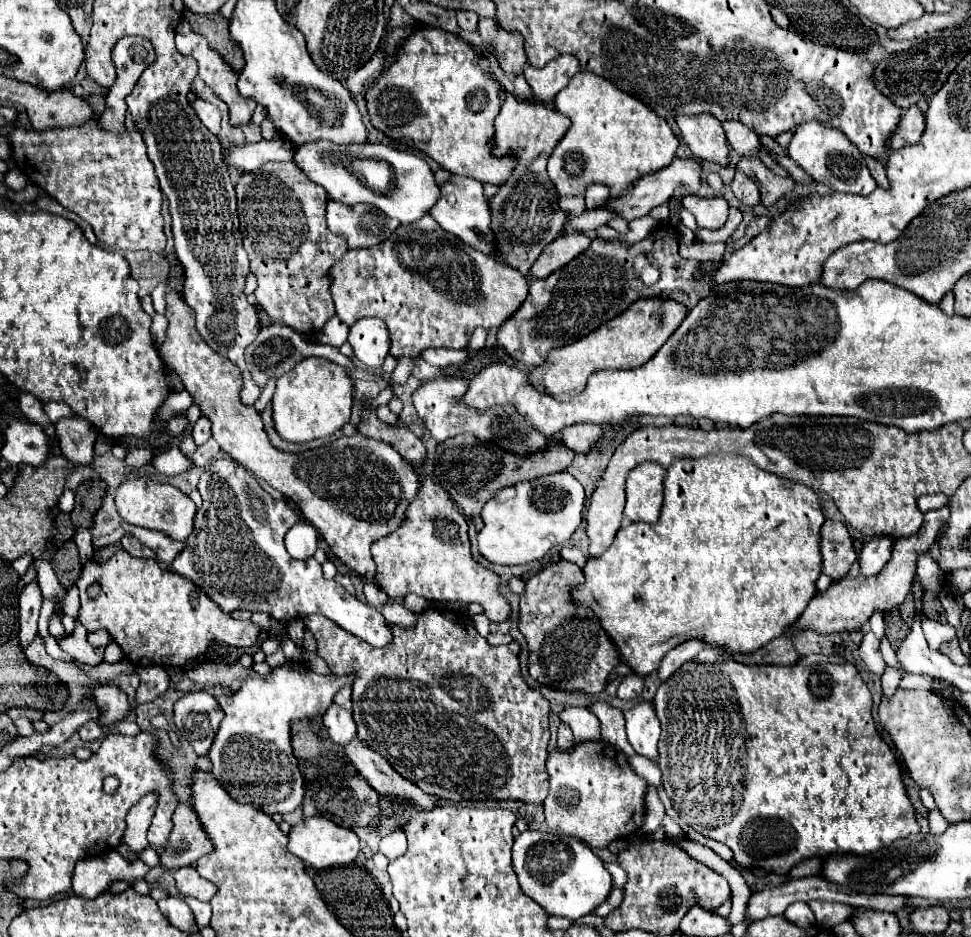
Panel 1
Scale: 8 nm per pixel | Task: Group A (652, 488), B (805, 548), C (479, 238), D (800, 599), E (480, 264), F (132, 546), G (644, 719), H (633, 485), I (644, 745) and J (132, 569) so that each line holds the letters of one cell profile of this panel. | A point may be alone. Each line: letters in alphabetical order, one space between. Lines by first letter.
A H
B D
C
E
F
G I
J

